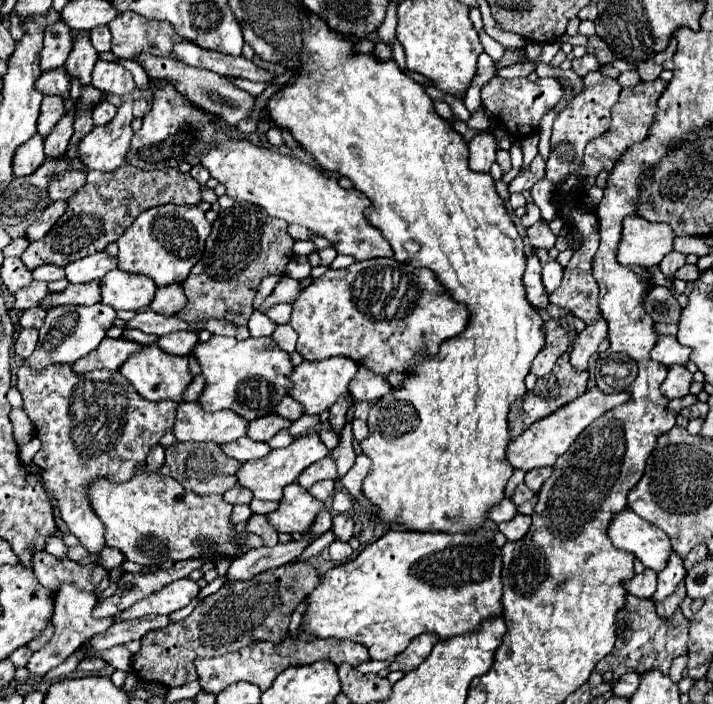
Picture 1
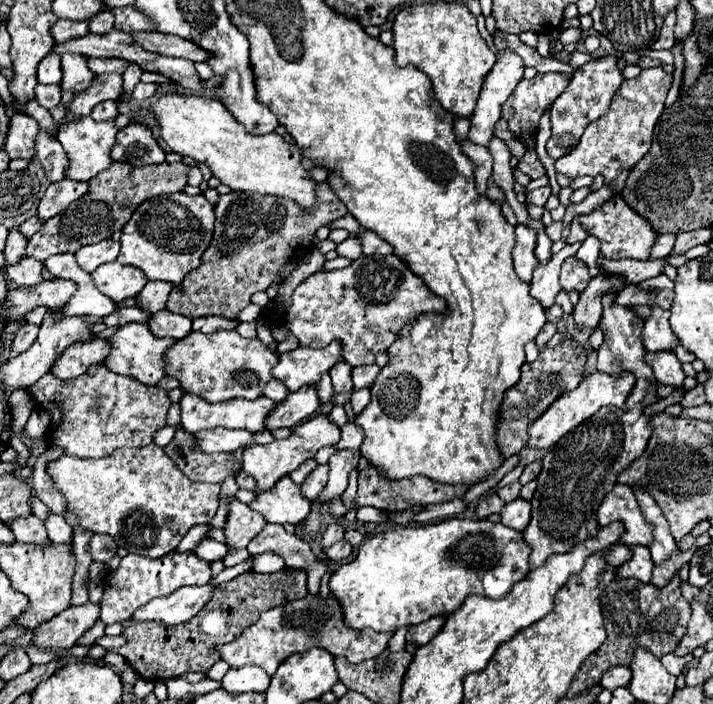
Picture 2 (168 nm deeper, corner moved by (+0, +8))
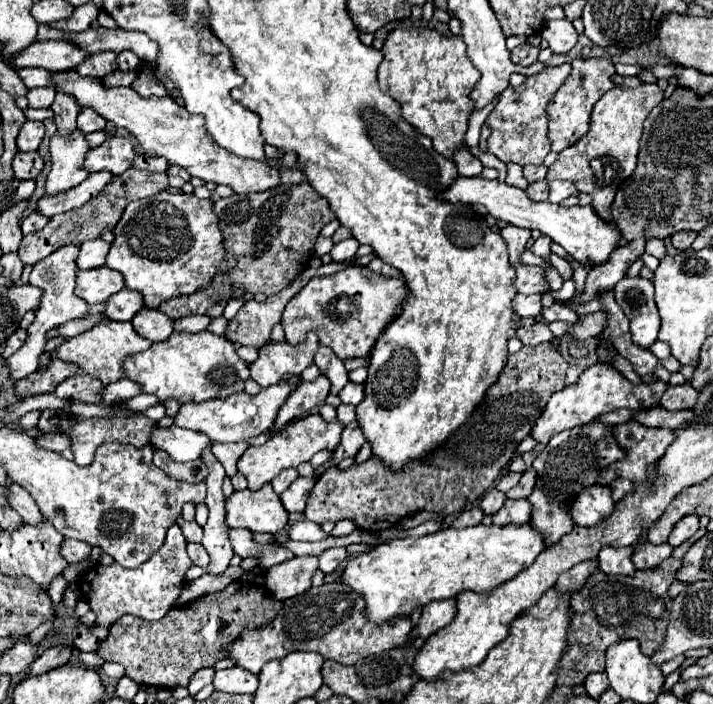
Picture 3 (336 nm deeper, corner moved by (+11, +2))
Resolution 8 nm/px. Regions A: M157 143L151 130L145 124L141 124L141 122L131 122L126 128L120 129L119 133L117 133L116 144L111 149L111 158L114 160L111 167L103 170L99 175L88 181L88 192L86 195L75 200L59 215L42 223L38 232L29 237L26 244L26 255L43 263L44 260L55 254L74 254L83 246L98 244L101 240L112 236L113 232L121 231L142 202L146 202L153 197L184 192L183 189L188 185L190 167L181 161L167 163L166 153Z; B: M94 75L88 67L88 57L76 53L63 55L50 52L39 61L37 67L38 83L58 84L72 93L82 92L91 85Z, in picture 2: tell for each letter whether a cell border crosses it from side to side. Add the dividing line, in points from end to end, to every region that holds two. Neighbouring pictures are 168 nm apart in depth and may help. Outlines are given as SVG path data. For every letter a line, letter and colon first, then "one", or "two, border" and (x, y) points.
A: two, border (114, 161), (124, 161), (138, 166), (166, 161)
B: two, border (60, 55), (60, 68), (62, 72), (60, 85)

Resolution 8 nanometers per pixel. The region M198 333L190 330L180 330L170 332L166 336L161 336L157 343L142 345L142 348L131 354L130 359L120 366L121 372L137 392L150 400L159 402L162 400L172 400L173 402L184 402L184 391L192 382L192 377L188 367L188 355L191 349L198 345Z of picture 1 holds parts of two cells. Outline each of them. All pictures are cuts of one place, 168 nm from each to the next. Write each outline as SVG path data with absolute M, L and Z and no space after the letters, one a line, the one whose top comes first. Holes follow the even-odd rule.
M180 330L178 332L170 332L166 336L161 336L156 344L161 350L168 352L168 354L188 356L191 353L191 349L198 345L198 342L197 332Z
M156 343L142 345L142 348L131 354L130 359L120 366L118 372L121 372L137 392L150 400L159 402L162 400L172 400L173 402L184 402L184 391L192 382L192 377L188 367L188 356L176 356L168 354L161 350Z

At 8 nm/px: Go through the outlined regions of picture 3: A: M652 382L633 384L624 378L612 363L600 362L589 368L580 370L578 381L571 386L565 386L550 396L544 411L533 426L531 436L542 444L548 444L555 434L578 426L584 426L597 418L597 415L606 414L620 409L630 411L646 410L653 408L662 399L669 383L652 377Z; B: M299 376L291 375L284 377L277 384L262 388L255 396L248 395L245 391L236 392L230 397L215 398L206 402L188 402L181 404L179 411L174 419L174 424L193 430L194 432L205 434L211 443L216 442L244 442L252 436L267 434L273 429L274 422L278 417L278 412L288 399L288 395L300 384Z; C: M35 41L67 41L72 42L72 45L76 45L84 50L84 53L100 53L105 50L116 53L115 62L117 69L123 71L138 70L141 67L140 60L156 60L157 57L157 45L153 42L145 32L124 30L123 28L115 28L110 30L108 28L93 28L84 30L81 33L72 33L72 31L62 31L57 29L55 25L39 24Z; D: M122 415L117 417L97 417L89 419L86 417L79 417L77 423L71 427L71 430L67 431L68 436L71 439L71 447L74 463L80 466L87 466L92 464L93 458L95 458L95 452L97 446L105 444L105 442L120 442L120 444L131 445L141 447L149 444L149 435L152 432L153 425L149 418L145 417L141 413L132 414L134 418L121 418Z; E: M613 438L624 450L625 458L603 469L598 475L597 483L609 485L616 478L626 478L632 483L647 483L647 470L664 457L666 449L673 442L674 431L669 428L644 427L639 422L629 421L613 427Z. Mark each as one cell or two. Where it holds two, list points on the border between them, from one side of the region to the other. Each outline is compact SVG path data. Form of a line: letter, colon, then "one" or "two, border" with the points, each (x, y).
A: one
B: one
C: two, border (116, 54), (120, 50), (130, 49), (141, 58)
D: one
E: one

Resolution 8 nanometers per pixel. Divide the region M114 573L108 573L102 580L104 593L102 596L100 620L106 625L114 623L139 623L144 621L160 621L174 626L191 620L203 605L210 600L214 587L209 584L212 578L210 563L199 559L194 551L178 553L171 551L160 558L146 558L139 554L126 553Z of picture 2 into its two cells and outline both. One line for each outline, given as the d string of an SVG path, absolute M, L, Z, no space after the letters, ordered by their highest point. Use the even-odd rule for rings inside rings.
M171 551L169 554L165 554L165 556L161 556L160 558L146 558L146 556L127 552L125 557L122 557L120 561L116 571L114 573L108 573L102 580L104 593L102 600L100 600L100 620L106 625L126 623L130 621L130 618L137 609L143 607L144 604L147 604L147 602L150 602L154 598L170 596L173 592L179 591L179 589L187 586L203 586L209 583L210 578L212 578L210 563L199 559L194 554L194 551L183 553Z
M209 583L203 586L183 587L170 596L154 598L147 602L133 613L130 621L160 621L170 626L183 624L203 608L213 592L214 587Z

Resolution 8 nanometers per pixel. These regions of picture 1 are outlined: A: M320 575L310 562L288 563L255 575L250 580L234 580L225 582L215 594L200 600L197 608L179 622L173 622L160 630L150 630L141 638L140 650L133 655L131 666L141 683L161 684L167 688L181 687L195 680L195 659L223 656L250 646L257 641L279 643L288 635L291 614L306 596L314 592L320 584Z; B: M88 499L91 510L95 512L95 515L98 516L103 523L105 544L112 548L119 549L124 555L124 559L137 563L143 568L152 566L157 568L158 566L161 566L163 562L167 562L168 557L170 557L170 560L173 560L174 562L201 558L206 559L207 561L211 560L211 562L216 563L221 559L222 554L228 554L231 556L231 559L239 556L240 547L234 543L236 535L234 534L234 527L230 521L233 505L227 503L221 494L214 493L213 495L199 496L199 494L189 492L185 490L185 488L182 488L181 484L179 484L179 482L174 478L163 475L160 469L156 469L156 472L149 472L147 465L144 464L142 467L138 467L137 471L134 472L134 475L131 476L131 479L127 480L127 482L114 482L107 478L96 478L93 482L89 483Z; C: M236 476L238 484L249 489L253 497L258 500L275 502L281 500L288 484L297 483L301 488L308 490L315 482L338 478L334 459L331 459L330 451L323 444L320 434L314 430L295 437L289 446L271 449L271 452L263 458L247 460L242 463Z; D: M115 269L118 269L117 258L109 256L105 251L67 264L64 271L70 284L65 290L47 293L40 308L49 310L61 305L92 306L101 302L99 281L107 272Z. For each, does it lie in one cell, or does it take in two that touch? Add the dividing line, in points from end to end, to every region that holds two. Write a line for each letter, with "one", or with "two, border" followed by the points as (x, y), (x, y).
A: one
B: one
C: two, border (329, 455), (311, 463), (296, 478), (296, 482)
D: two, border (98, 281), (84, 282), (70, 283)

